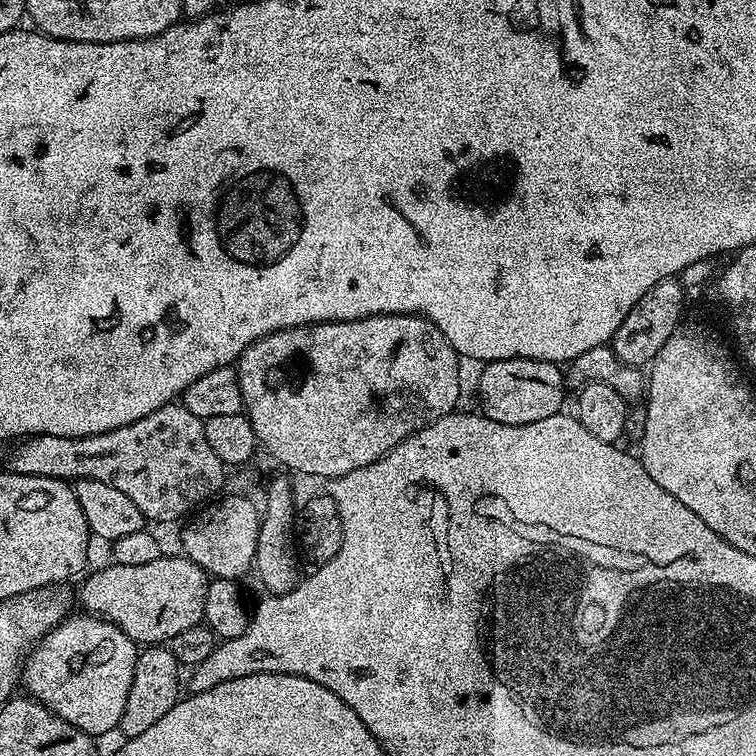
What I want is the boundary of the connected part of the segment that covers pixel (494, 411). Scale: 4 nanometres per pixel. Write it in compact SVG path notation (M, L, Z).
M506 358L490 360L483 365L480 381L476 384L476 392L480 395L479 411L494 422L502 422L506 426L526 426L530 422L542 422L551 416L561 415L564 404L564 388L566 376L561 365L552 364L549 360L531 360L530 358Z

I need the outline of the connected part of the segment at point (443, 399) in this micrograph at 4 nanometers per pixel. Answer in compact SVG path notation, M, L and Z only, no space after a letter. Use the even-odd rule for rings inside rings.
M407 312L406 314L378 314L357 320L328 320L325 324L303 324L297 328L278 330L274 334L254 341L235 365L236 375L240 377L240 389L244 399L244 412L254 426L254 434L259 447L264 448L289 473L301 472L304 476L324 476L331 478L350 474L362 466L370 466L378 458L385 456L398 442L410 434L422 430L431 420L447 416L457 407L460 400L460 363L461 357L450 346L444 332L438 330L425 316Z

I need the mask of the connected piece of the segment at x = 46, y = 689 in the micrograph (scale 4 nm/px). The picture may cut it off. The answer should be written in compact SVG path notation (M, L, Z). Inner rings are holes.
M91 614L69 615L61 624L51 628L45 636L27 653L26 663L22 668L22 684L27 695L46 706L58 718L70 722L87 736L97 737L106 734L106 730L120 727L122 710L130 694L130 682L134 682L138 645L131 640L116 624Z

